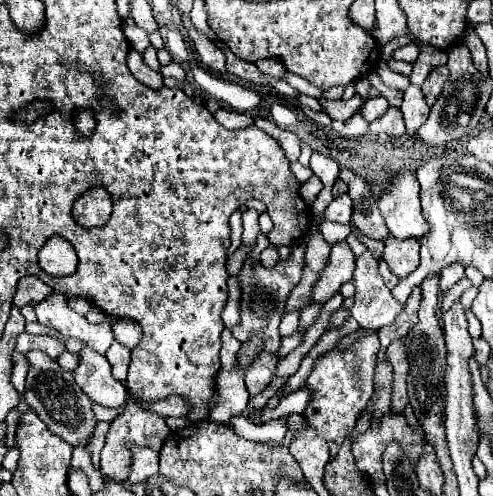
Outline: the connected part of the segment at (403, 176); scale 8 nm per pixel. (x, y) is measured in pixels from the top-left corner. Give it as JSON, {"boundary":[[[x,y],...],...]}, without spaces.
{"boundary":[[[400,172],[380,196],[378,208],[394,238],[422,238],[426,234],[426,220],[420,210],[418,182],[414,172]]]}

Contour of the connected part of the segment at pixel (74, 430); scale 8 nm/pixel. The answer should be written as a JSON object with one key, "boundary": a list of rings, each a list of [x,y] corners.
{"boundary":[[[32,350],[30,354],[26,354],[26,360],[30,364],[24,390],[26,404],[42,418],[42,422],[54,434],[58,434],[72,446],[78,442],[88,442],[96,426],[96,418],[90,408],[90,398],[82,392],[82,388],[74,386],[74,376],[68,370],[62,370],[58,360],[46,356],[42,350]]]}

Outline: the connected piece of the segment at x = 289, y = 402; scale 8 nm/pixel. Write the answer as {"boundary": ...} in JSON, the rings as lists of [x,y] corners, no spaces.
{"boundary":[[[300,388],[300,390],[292,392],[292,394],[288,394],[288,396],[278,404],[276,410],[264,408],[264,410],[262,410],[262,422],[270,422],[270,420],[274,420],[274,418],[286,416],[286,414],[292,414],[292,412],[304,414],[308,400],[310,400],[310,394],[304,392],[304,388]]]}

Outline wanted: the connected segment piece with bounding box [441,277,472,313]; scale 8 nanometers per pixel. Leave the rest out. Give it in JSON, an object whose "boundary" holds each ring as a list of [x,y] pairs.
{"boundary":[[[465,277],[458,281],[448,292],[444,295],[441,302],[441,312],[447,312],[452,304],[461,297],[465,290],[471,287],[471,281]]]}

